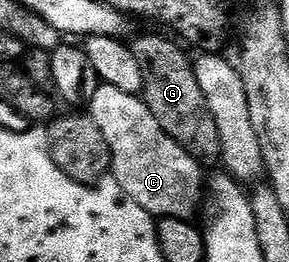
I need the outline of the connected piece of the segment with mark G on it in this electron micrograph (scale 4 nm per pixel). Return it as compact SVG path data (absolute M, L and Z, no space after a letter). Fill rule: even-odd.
M139 35L135 43L130 44L132 53L143 67L142 98L153 117L157 117L161 129L165 129L165 133L176 139L200 164L218 164L221 159L221 137L207 107L205 93L201 93L201 85L197 85L192 56L187 56L182 51L184 48L174 38L171 39L163 35Z

